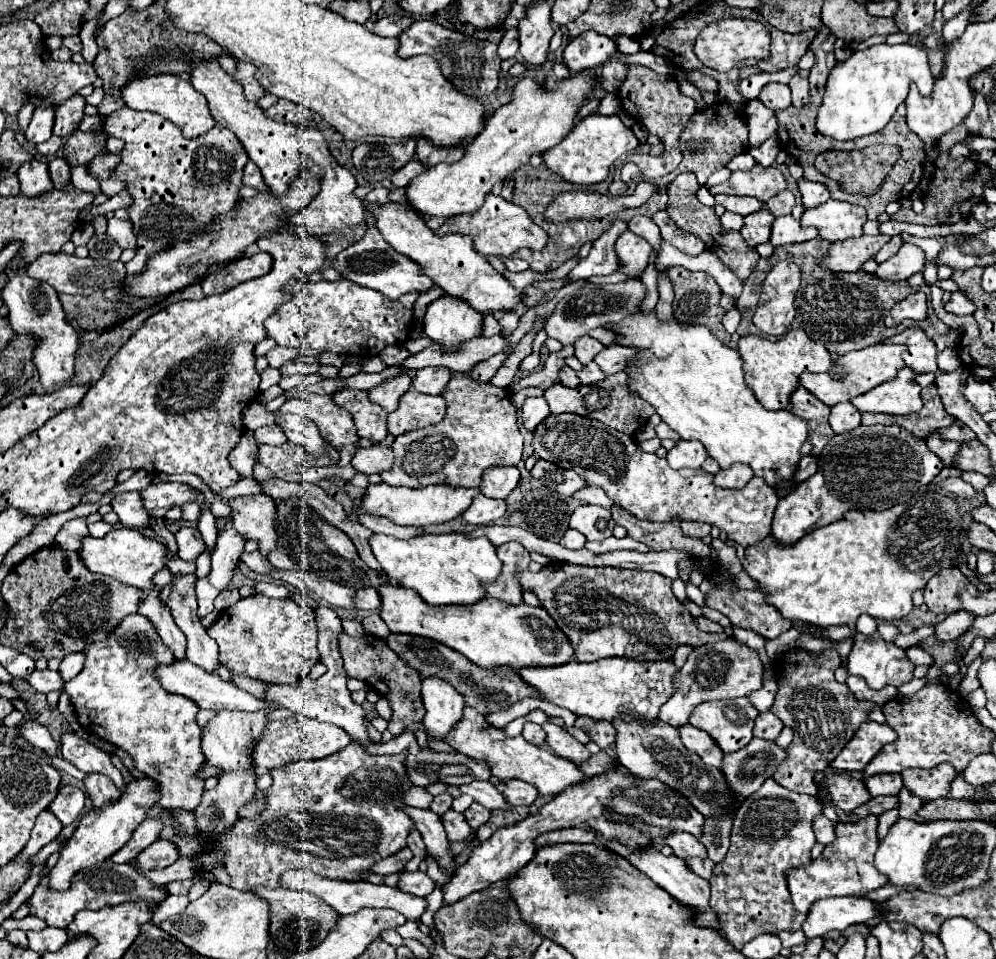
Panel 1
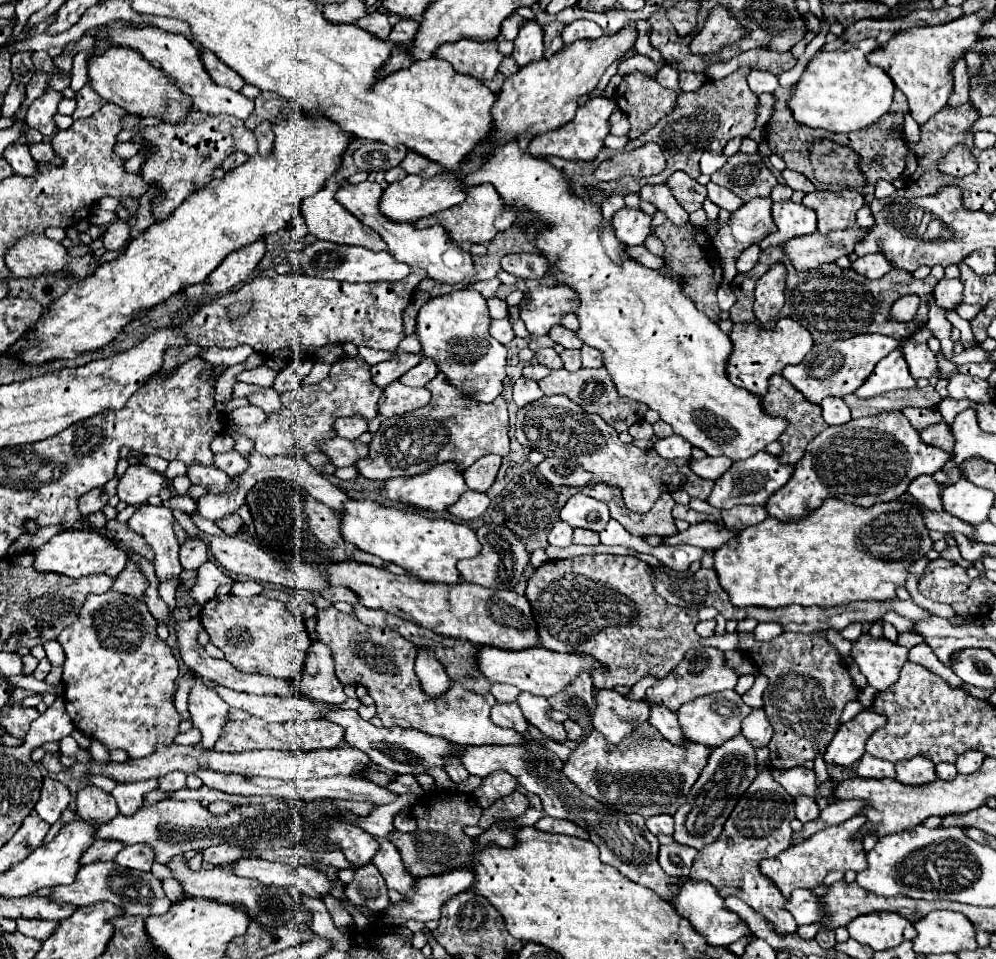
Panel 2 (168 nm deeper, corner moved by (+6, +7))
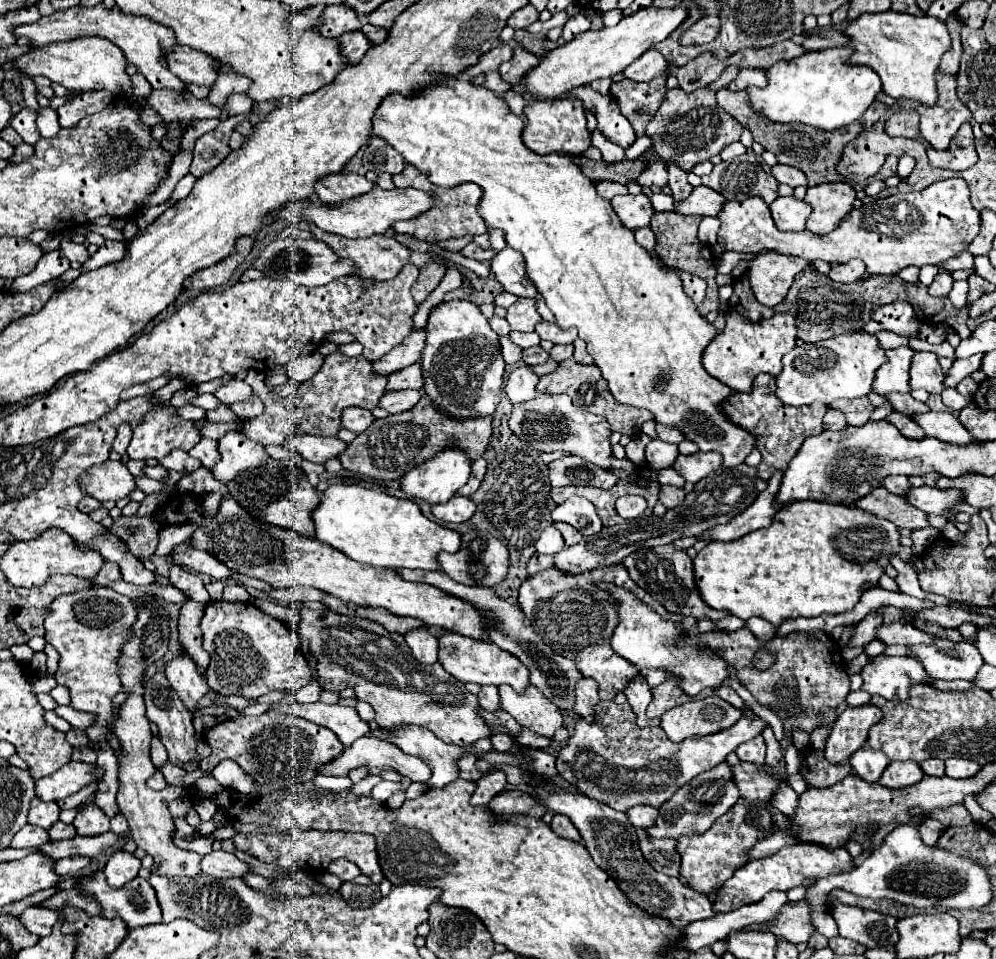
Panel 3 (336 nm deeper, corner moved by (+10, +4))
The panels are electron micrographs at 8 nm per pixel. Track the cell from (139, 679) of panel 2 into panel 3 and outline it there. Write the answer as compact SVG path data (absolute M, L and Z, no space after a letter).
M89 588L73 594L63 594L53 600L49 614L45 618L45 640L51 642L61 654L59 668L55 678L59 684L67 686L71 692L71 706L75 710L83 710L97 716L97 724L87 730L87 736L93 744L99 744L97 764L105 770L105 776L99 782L99 790L95 794L95 804L109 816L117 814L119 806L115 800L117 794L117 756L107 744L107 734L113 732L113 714L111 698L121 690L121 682L117 676L117 656L121 646L125 646L131 638L131 626L137 618L137 610L131 598L113 592L111 588Z

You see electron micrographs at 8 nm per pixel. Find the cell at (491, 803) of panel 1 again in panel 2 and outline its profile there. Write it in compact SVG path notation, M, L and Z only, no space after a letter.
M451 757L451 759L449 759L449 765L445 767L445 771L447 771L447 775L449 775L455 783L463 783L463 781L467 781L467 777L469 777L469 773L465 771L465 767L457 763L457 757Z

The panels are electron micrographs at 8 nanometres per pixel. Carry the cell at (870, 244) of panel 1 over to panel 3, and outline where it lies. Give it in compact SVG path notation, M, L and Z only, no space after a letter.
M761 252L749 264L747 278L755 298L763 306L777 306L785 300L787 290L801 270L807 268L807 260L797 256L783 256L777 252Z

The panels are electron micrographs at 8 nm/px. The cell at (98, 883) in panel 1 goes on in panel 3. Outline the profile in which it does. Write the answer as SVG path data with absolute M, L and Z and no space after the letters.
M97 870L93 878L81 880L79 888L83 890L83 894L91 894L103 906L105 918L117 918L119 916L119 918L123 918L127 928L139 928L139 926L149 926L149 924L161 922L161 908L157 904L157 898L155 898L151 884L145 878L135 878L127 886L117 890L117 888L109 888L105 882L105 874L101 870Z

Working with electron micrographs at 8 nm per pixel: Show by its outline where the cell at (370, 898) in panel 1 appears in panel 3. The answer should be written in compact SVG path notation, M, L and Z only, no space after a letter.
M213 850L201 858L201 870L213 878L241 878L245 872L249 872L249 866L229 852Z

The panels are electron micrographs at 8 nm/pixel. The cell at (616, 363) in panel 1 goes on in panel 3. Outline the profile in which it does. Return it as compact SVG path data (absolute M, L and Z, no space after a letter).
M577 338L577 340L573 342L573 346L575 346L575 360L577 360L579 364L593 364L593 358L589 356L589 352L587 352L587 348L585 348L585 342L583 342L581 338Z

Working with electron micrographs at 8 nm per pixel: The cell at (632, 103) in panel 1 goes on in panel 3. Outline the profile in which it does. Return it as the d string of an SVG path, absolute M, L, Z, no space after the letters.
M663 75L649 82L635 82L623 78L611 84L611 94L621 108L621 114L629 118L637 136L645 134L645 128L659 110L667 90L666 77Z

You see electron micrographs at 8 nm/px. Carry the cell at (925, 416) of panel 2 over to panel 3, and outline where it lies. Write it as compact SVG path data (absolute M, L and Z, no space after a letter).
M905 392L905 394L887 394L885 398L893 404L895 410L899 410L903 414L921 414L921 412L929 410L927 404L917 402L909 392Z

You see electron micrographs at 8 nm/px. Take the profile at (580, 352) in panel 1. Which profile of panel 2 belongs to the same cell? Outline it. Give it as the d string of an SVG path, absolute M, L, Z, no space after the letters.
M563 325L553 327L553 329L549 331L549 337L551 337L555 343L563 345L565 349L581 349L581 345L583 345L583 341L577 337L577 333L565 329Z

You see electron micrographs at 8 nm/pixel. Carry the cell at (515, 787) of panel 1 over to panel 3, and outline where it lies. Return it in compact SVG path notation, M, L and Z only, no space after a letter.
M501 770L485 774L483 778L477 780L477 790L471 796L471 804L473 806L487 806L495 794L505 790L505 786L507 786L507 780Z

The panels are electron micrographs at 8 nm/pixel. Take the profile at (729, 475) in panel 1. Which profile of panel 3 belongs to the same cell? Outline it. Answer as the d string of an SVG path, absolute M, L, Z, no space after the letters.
M697 452L691 456L677 456L673 468L687 480L687 482L699 482L709 472L717 470L721 466L721 454L719 452Z

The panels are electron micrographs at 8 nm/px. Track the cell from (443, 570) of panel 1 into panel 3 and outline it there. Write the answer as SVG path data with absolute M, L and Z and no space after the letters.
M333 484L323 492L323 500L311 512L315 524L315 536L343 552L355 562L363 562L369 566L387 566L387 568L423 568L423 570L439 570L437 554L441 550L455 552L461 546L461 536L455 530L449 530L441 524L427 520L419 506L407 498L395 498L381 490L369 490L361 484Z

